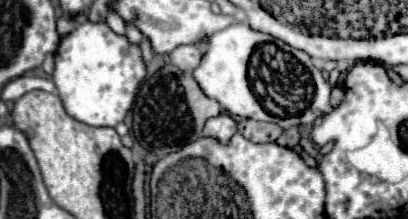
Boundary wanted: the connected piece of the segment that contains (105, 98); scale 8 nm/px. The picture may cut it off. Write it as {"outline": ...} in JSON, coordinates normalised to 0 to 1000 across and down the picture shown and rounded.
{"outline":[[[211,96],[181,123],[162,169],[147,178],[132,269],[137,269],[137,297],[132,297],[127,370],[142,406],[142,434],[157,470],[162,516],[186,553],[225,580],[284,580],[289,562],[299,562],[309,516],[328,475],[343,384],[358,352],[358,288],[348,269],[343,205],[319,196],[309,160],[279,151],[260,96],[245,96],[245,105]]]}

